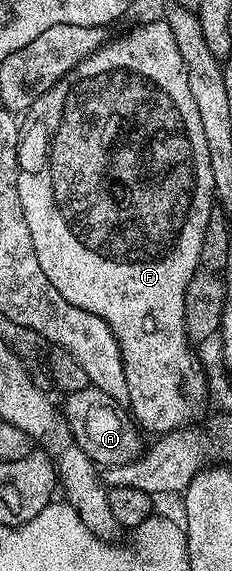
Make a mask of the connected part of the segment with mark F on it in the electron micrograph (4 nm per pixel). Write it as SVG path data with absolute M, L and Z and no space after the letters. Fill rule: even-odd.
M165 20L159 22L143 22L140 26L132 28L128 34L123 34L120 38L113 37L100 46L98 50L77 64L67 75L57 80L48 91L46 91L28 110L21 122L21 133L19 136L19 171L17 172L17 192L21 196L21 208L25 212L25 224L29 224L29 236L33 236L33 248L37 252L37 264L41 264L41 272L49 276L49 284L69 300L77 308L89 312L93 316L101 316L105 324L115 334L115 339L119 341L121 350L121 360L125 366L125 384L127 385L127 402L131 406L130 413L134 421L138 423L144 431L152 430L152 435L162 436L168 434L170 430L181 430L190 427L206 410L209 410L209 395L207 393L207 377L200 364L196 351L192 349L187 340L185 332L185 292L189 288L189 280L193 280L193 272L201 264L203 253L201 252L201 240L205 240L205 224L209 224L209 212L213 205L215 196L215 185L213 184L213 168L209 168L209 147L205 145L205 131L201 128L201 116L197 113L197 103L193 100L193 92L189 92L189 76L185 64L181 60L181 51L177 48L177 40L173 40L173 32Z

